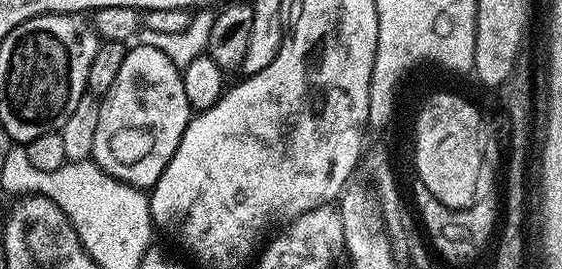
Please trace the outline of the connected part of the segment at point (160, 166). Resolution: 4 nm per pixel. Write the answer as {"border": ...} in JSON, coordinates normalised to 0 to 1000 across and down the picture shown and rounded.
{"border":[[[246,160],[226,178],[221,234],[214,234],[206,294],[199,294],[199,323],[180,364],[171,494],[203,494],[203,524],[224,524],[224,628],[246,628],[246,673],[269,673],[276,688],[320,546],[320,517],[338,465],[340,431],[335,353],[327,346],[324,257],[292,190]]]}

